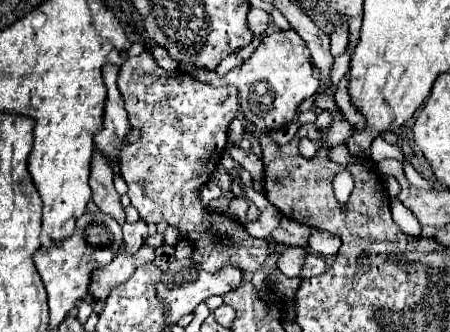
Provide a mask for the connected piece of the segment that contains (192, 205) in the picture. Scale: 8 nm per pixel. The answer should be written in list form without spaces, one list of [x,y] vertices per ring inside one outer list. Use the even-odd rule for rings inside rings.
[[[144,49],[138,57],[130,57],[118,73],[118,89],[124,97],[124,105],[128,111],[128,119],[132,127],[138,127],[144,131],[144,137],[138,143],[130,143],[124,147],[124,153],[120,155],[120,171],[128,185],[128,197],[132,201],[132,207],[138,209],[140,217],[146,223],[160,223],[166,221],[172,227],[180,229],[180,235],[190,243],[194,249],[192,261],[196,261],[204,271],[216,275],[224,267],[236,267],[242,273],[256,273],[262,269],[266,259],[270,257],[270,243],[266,239],[252,237],[244,223],[240,223],[234,217],[228,217],[224,213],[214,213],[204,209],[200,201],[202,185],[210,180],[216,165],[220,159],[220,153],[224,153],[224,145],[228,141],[228,123],[236,117],[238,111],[238,91],[236,87],[212,87],[208,83],[202,83],[194,79],[188,73],[182,71],[164,71],[156,59],[152,57],[152,49]],[[228,229],[232,229],[238,237],[230,237]],[[214,237],[216,241],[208,241]]]

